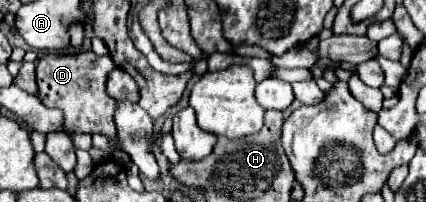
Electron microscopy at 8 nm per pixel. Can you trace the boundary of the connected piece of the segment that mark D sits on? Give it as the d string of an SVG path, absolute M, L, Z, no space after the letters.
M81 51L73 55L47 53L37 61L37 87L41 91L41 103L51 109L63 111L65 133L103 133L115 135L113 113L117 111L115 99L107 95L107 77L115 69L113 59L107 55L95 55L93 51Z

